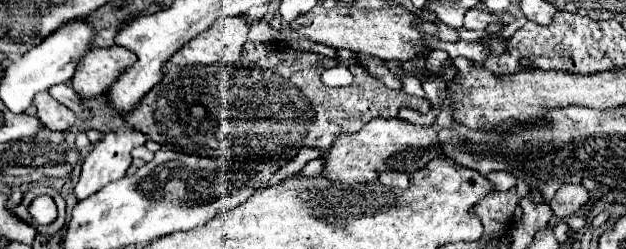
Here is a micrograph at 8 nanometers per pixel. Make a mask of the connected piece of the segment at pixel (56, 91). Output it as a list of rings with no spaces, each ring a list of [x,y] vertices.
[[[59,84],[59,86],[51,86],[49,90],[47,90],[57,102],[61,102],[61,104],[65,104],[67,108],[71,108],[81,120],[85,120],[85,118],[89,118],[91,114],[87,112],[87,110],[83,110],[83,106],[81,106],[81,100],[73,94],[73,88],[69,86],[69,84]]]

